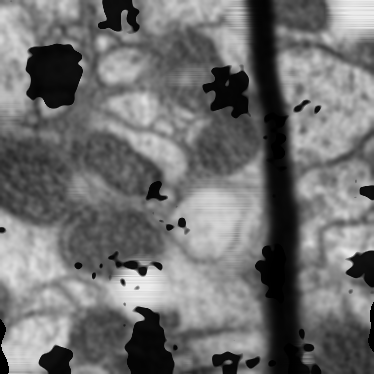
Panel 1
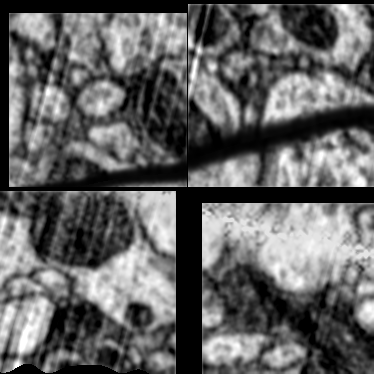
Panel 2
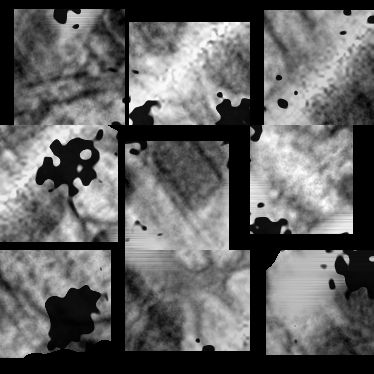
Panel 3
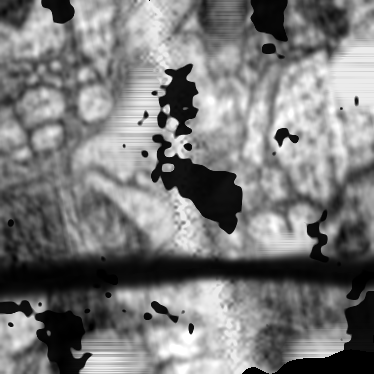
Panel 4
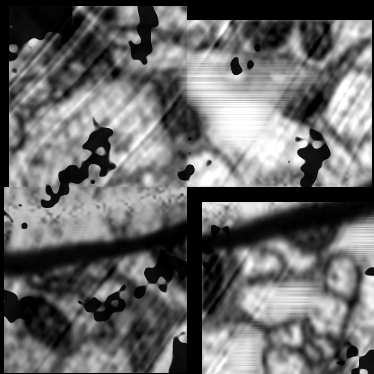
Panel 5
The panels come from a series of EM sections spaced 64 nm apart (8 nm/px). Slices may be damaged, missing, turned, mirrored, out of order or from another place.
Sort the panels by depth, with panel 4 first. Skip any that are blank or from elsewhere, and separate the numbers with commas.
4, 3, 1, 2, 5

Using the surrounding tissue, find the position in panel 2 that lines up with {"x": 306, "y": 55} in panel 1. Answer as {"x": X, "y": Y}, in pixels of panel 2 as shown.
{"x": 321, "y": 76}

